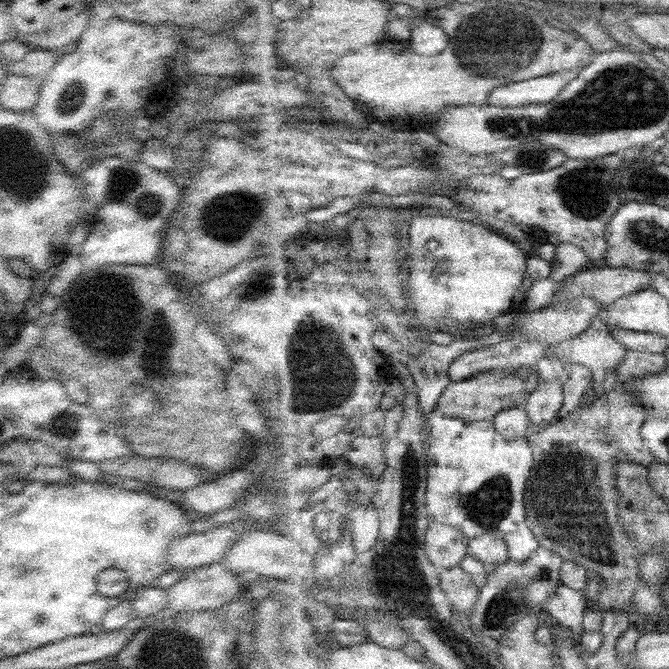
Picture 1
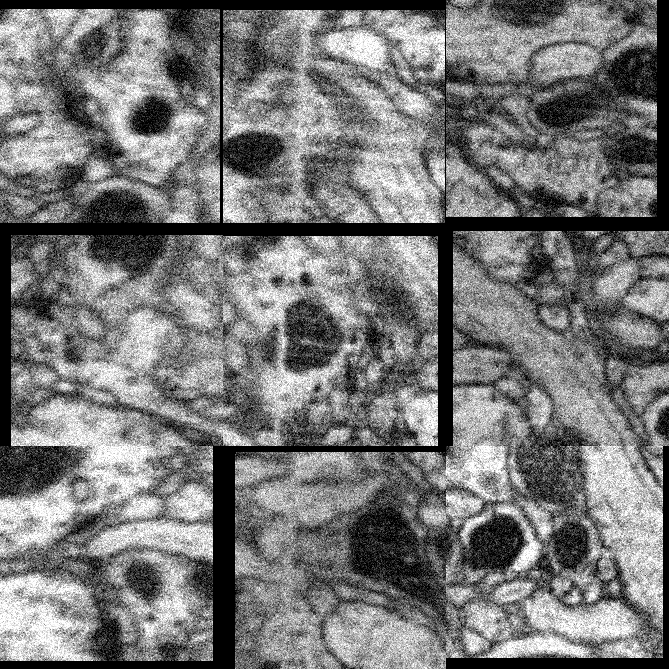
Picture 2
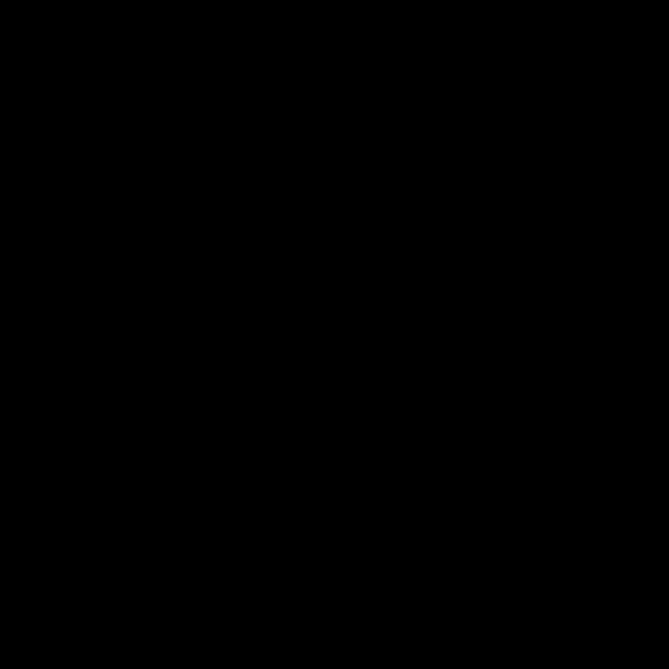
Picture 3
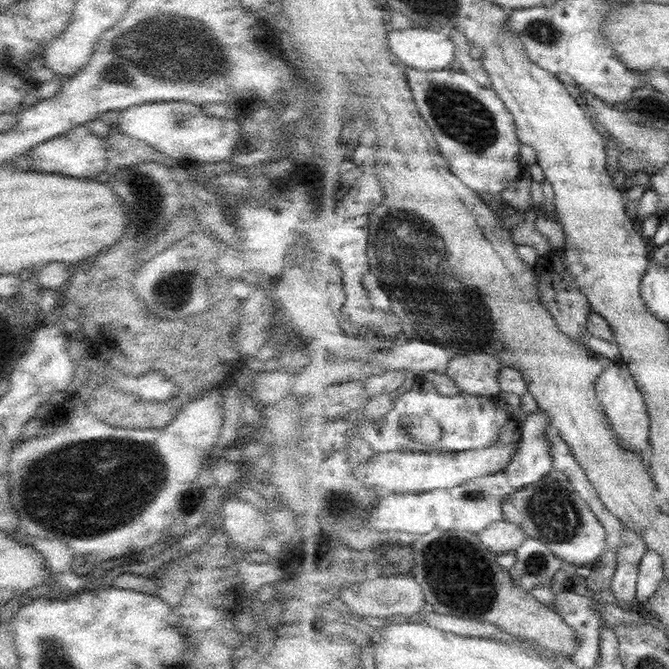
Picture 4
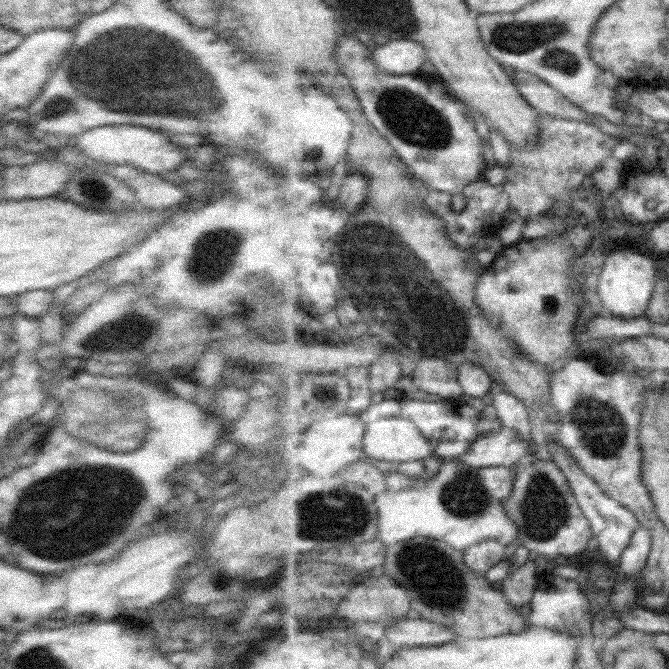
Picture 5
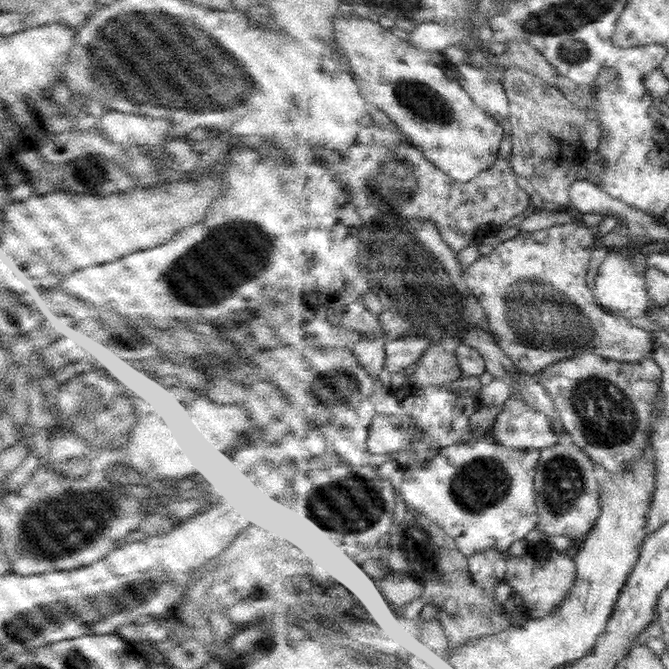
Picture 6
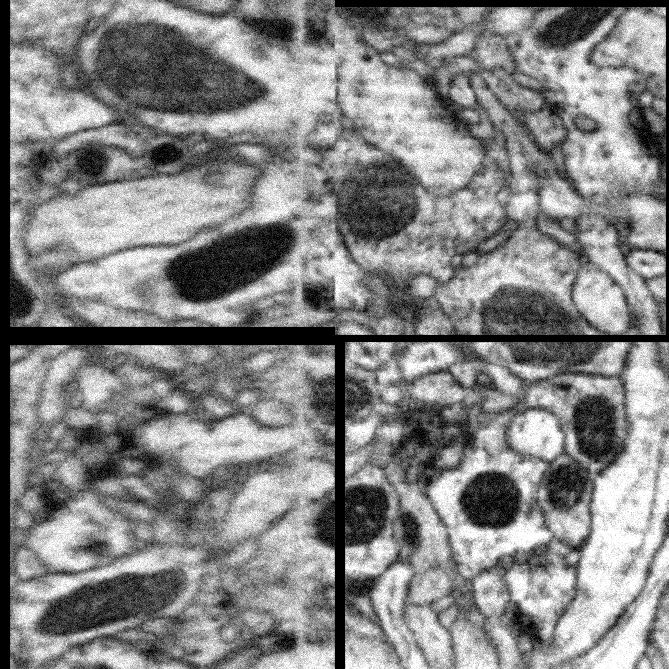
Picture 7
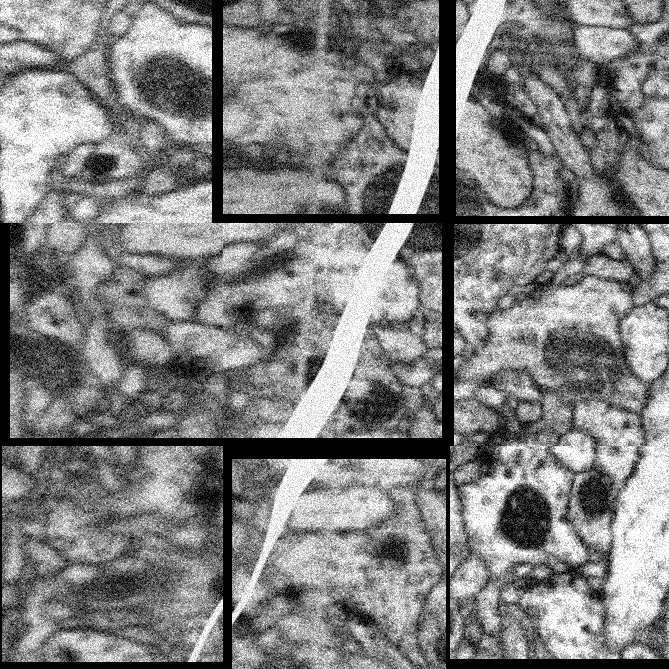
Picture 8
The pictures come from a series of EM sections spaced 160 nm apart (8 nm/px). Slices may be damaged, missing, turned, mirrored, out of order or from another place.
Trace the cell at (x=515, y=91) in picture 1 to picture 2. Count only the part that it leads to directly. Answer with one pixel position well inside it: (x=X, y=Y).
(x=556, y=64)

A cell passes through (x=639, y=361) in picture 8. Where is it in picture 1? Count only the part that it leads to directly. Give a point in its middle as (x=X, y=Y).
(x=648, y=312)

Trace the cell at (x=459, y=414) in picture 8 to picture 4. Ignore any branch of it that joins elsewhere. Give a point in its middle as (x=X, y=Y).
(x=481, y=374)

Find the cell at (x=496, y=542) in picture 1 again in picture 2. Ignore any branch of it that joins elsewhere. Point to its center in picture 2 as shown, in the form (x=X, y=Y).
(x=458, y=504)

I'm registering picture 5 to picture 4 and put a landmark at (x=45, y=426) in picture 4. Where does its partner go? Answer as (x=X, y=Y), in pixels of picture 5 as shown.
(x=20, y=454)

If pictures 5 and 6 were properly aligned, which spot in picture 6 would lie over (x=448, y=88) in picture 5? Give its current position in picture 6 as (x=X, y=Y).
(x=460, y=74)

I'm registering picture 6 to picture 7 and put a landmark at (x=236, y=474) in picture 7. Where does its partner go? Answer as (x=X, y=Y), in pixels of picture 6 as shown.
(x=236, y=455)

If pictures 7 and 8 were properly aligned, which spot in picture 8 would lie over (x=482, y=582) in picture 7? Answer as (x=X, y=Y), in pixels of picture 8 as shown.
(x=507, y=601)

